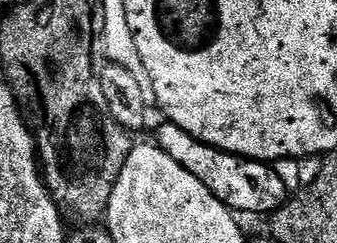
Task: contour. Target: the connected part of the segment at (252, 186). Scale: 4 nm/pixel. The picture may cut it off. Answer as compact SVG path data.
M162 122L158 128L158 137L156 143L172 162L180 162L188 174L200 178L208 190L221 204L233 210L235 213L241 212L266 212L273 214L286 203L288 193L286 187L277 174L274 173L273 167L269 163L260 160L247 160L245 156L234 156L231 152L222 152L218 148L210 148L207 144L202 144L192 138L180 126L169 122Z

